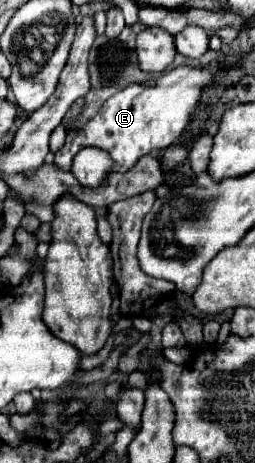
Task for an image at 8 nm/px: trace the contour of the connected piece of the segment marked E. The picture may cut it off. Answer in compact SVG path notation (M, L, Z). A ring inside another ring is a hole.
M210 63L208 67L202 69L182 65L172 71L166 71L154 81L130 85L118 91L102 105L102 109L86 125L82 125L80 129L78 127L68 129L66 143L54 153L54 165L60 167L62 171L70 171L72 159L80 149L98 147L110 155L112 171L126 173L136 165L140 157L160 151L182 137L190 121L190 115L200 101L202 89L210 85L210 79L216 75L220 67L222 63Z

